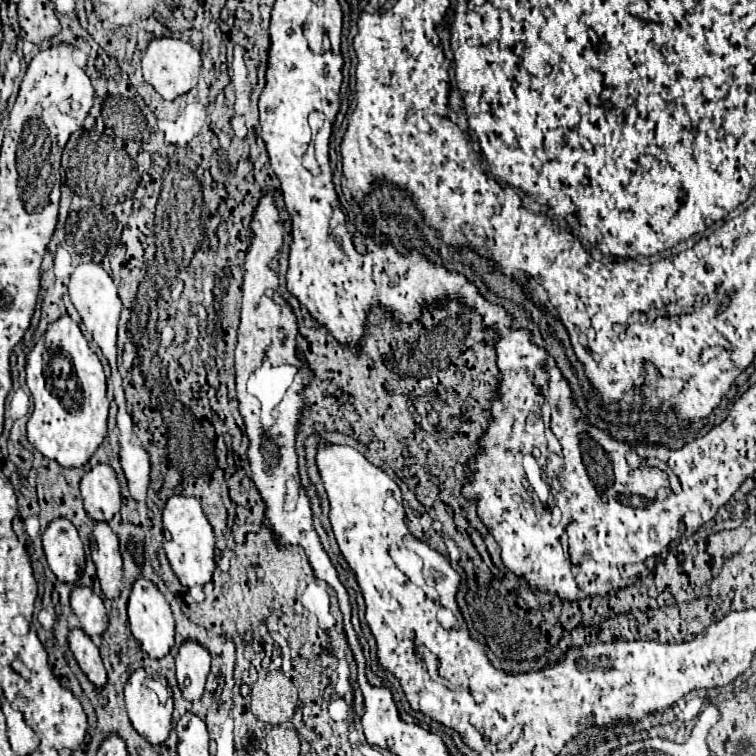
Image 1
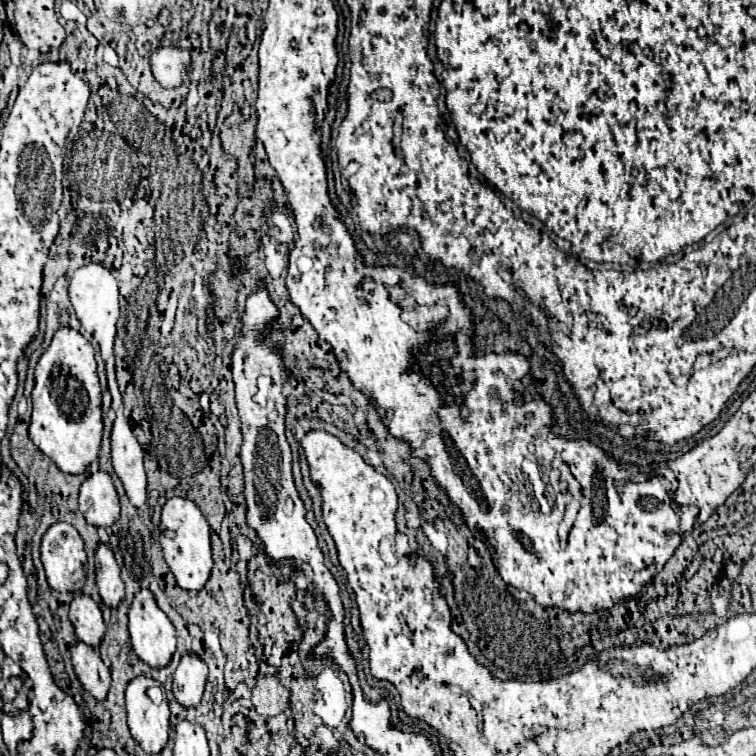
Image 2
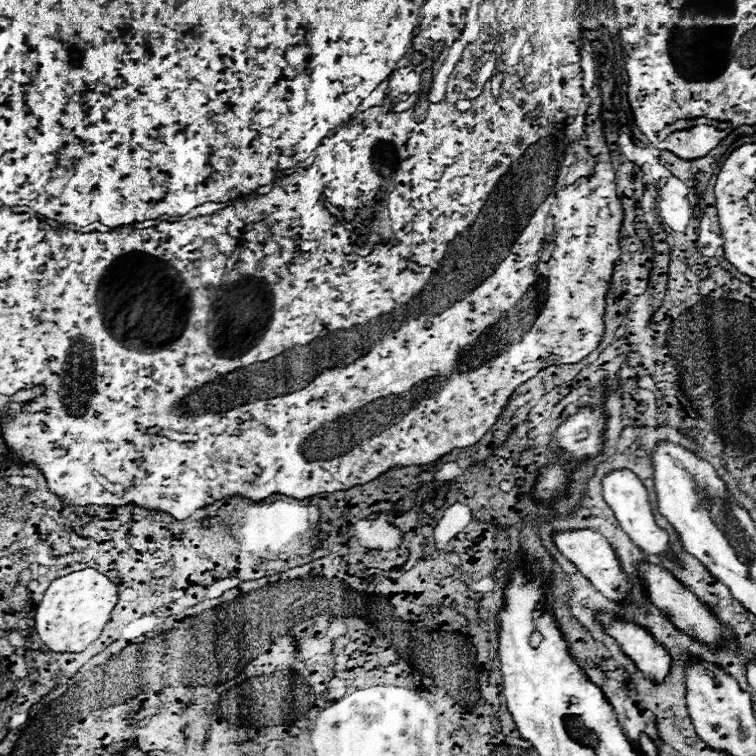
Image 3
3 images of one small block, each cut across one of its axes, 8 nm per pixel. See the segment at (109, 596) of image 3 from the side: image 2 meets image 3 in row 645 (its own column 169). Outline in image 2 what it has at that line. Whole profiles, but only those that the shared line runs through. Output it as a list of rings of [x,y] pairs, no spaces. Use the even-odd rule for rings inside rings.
[[[160,46],[150,56],[152,76],[162,88],[178,88],[184,82],[184,74],[192,70],[190,50],[180,46]]]

